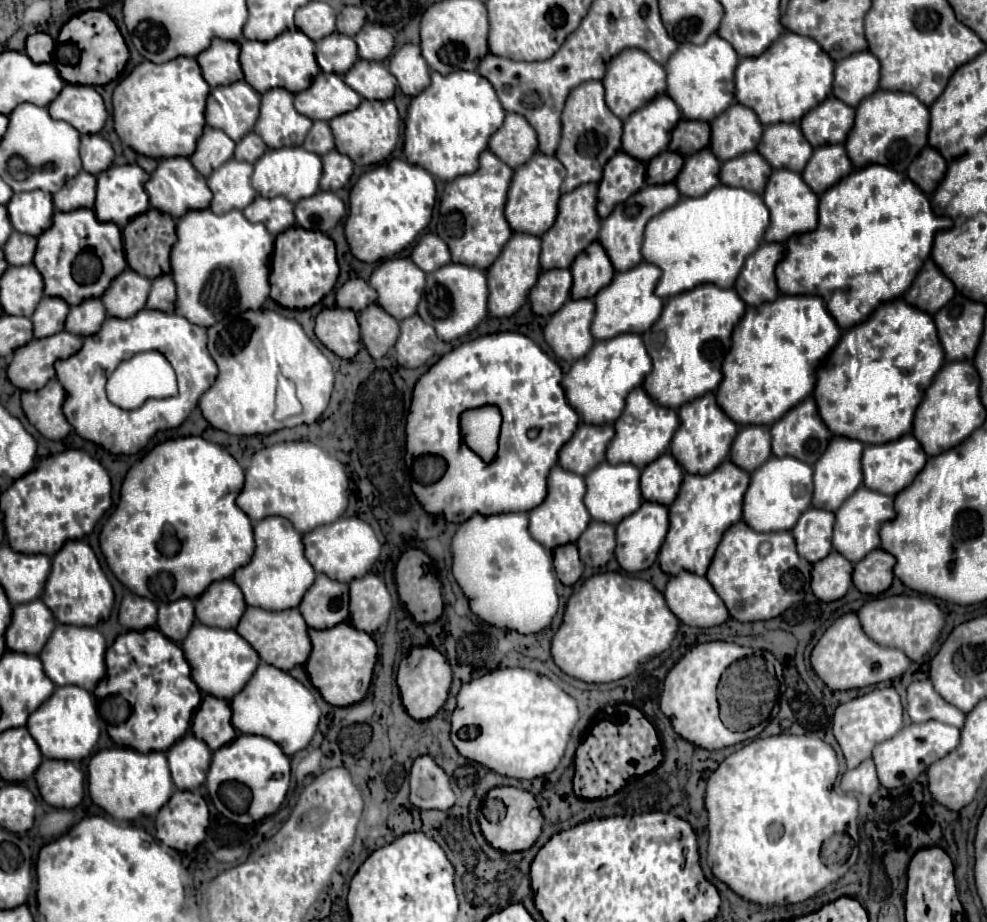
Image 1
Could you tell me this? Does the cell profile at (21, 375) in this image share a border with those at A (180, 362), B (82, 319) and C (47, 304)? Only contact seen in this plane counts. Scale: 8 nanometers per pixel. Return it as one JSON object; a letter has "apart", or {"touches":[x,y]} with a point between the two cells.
{"A":{"touches":[66,358]},"B":{"touches":[73,333]},"C":{"touches":[49,335]}}

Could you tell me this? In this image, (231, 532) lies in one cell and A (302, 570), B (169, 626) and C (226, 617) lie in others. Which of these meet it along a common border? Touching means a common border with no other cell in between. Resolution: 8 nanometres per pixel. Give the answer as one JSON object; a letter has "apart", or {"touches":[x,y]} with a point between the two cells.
{"A":{"touches":[253,550]},"B":{"touches":[175,599]},"C":{"touches":[210,584]}}

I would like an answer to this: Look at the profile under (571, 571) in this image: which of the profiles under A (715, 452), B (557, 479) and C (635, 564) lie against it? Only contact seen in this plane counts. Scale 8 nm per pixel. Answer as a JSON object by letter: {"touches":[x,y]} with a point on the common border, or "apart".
{"A":"apart","B":{"touches":[562,544]},"C":"apart"}

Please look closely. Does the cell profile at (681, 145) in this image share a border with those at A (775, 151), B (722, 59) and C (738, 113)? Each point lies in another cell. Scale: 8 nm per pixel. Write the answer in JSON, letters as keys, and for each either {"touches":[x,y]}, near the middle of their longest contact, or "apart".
{"A":"apart","B":{"touches":[695,119]},"C":{"touches":[709,134]}}

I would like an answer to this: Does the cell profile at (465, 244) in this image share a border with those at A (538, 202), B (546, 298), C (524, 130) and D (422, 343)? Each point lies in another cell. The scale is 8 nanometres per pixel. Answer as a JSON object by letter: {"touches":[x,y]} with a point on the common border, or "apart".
{"A":{"touches":[505,204]},"B":"apart","C":{"touches":[500,159]},"D":"apart"}

